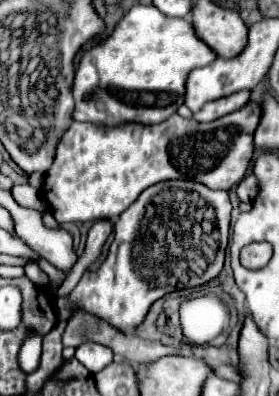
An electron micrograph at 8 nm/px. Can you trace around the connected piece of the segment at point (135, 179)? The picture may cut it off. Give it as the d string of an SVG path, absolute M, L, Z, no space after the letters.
M248 102L244 108L226 114L218 120L212 120L208 124L186 120L178 114L170 116L160 124L124 122L120 126L110 126L110 128L86 124L86 122L74 122L68 128L68 132L62 136L54 164L46 172L42 186L44 200L48 202L54 218L60 224L66 224L66 222L88 222L88 220L96 222L100 218L116 220L142 194L142 190L162 180L184 178L206 184L212 190L230 190L248 170L254 150L252 138L258 122L260 122L260 104L256 102Z

